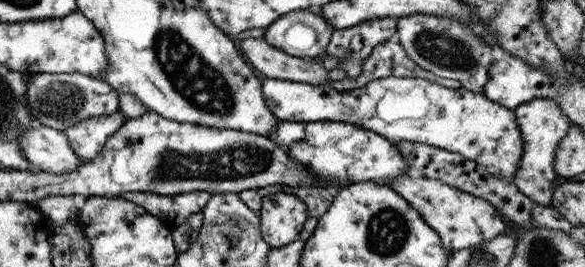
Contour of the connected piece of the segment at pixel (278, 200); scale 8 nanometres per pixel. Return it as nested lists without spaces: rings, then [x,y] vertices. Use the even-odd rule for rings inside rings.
[[[276,192],[262,198],[256,217],[264,243],[271,249],[278,249],[298,238],[307,219],[307,210],[296,195]]]

